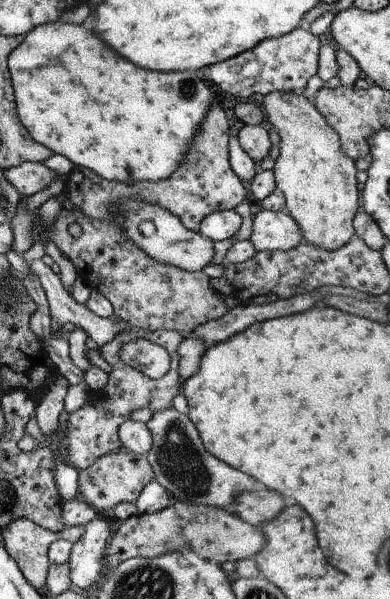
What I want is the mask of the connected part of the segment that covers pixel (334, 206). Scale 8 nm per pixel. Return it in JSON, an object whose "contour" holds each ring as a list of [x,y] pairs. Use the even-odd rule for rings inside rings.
{"contour":[[[276,90],[266,94],[260,105],[264,108],[266,124],[280,137],[279,155],[273,166],[275,184],[285,197],[285,211],[300,226],[303,241],[332,251],[346,245],[355,234],[354,216],[358,211],[358,174],[355,159],[347,156],[341,148],[338,133],[320,113],[315,103],[304,95],[292,90]]]}

